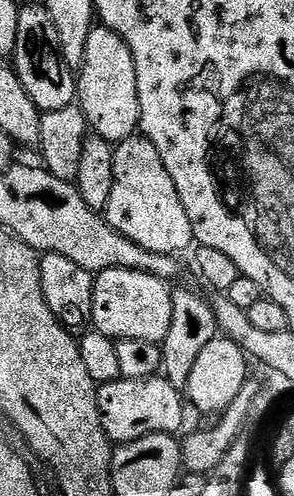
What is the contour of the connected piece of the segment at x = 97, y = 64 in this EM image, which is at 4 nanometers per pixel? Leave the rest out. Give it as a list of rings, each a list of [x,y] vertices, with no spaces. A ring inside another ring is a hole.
[[[95,28],[90,32],[90,39],[84,47],[84,64],[80,68],[80,105],[89,125],[98,126],[97,133],[111,144],[120,143],[131,134],[139,133],[136,64],[132,60],[128,44],[116,32],[105,28]]]

